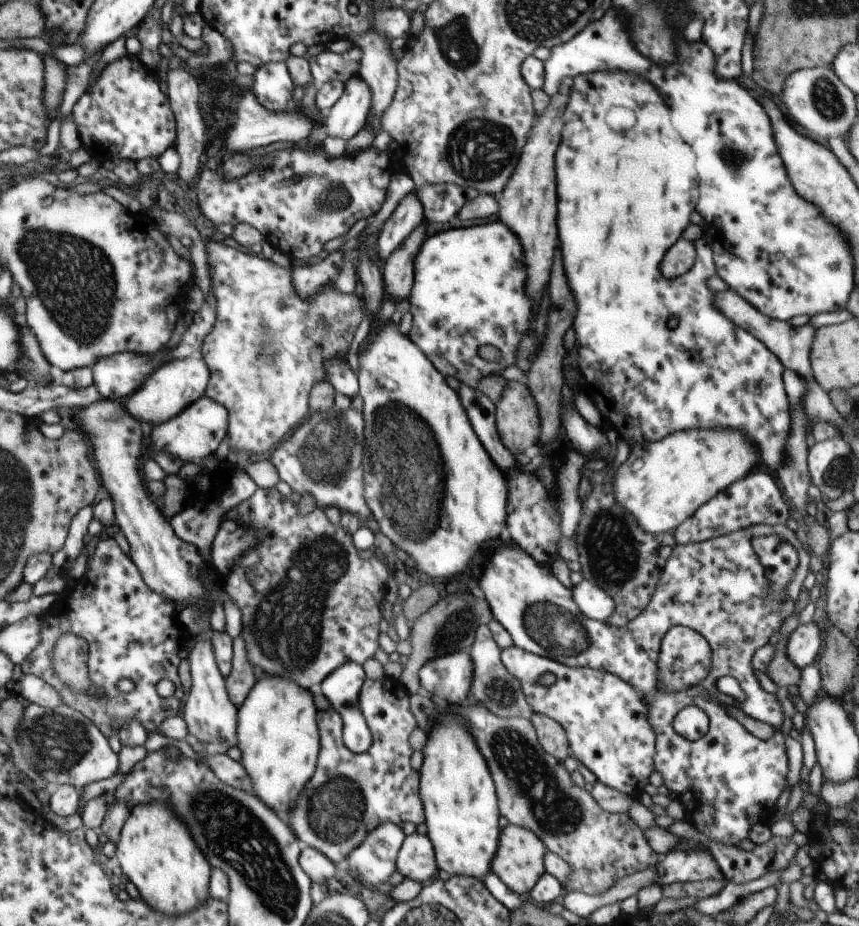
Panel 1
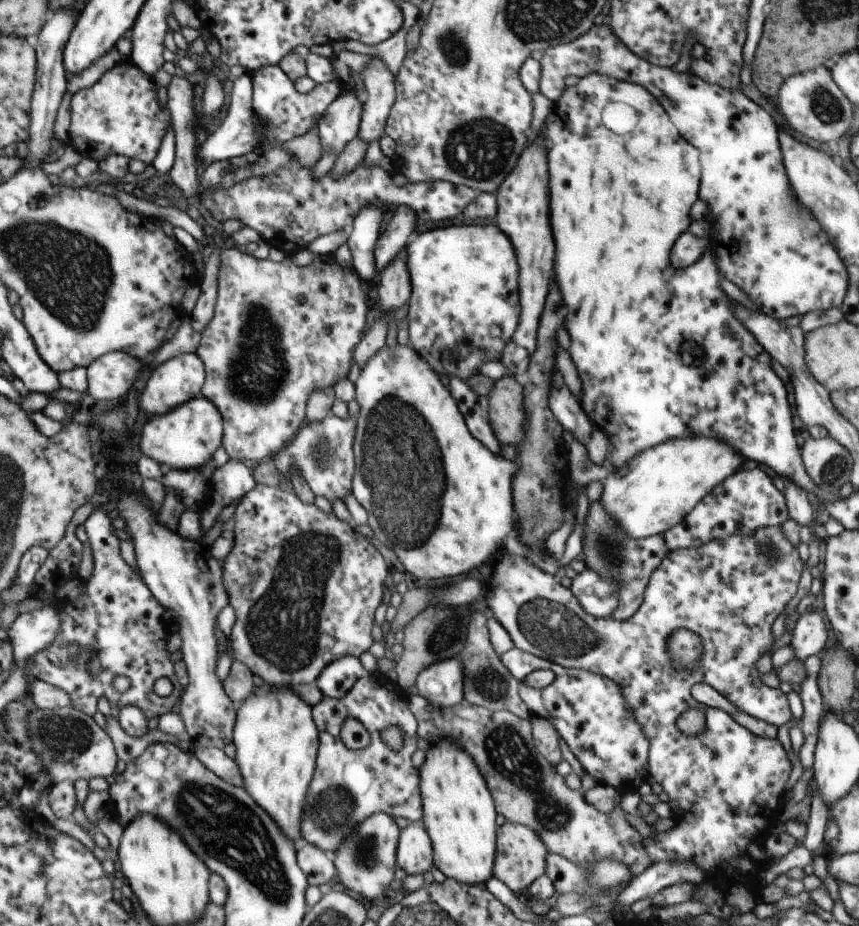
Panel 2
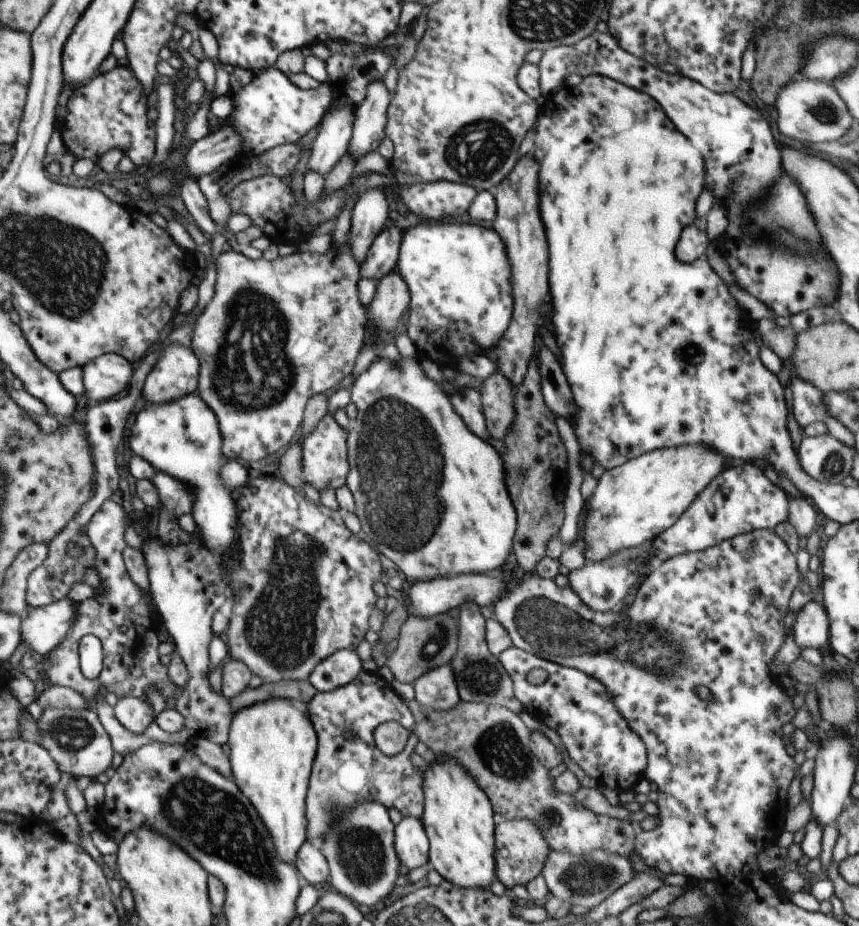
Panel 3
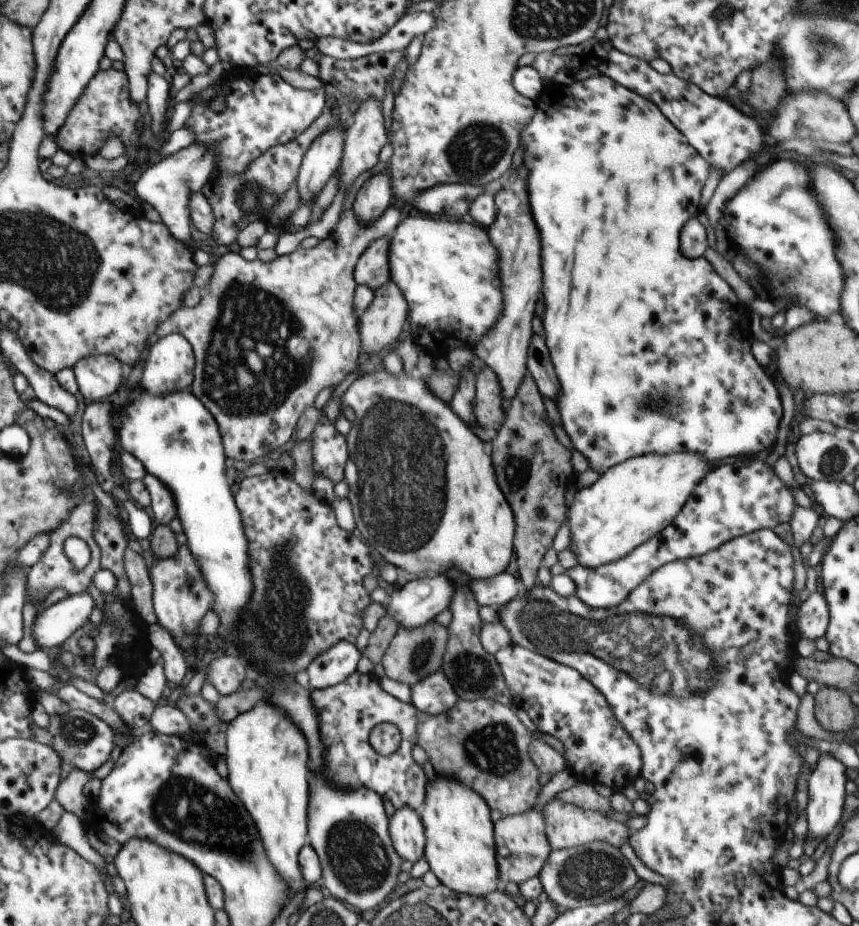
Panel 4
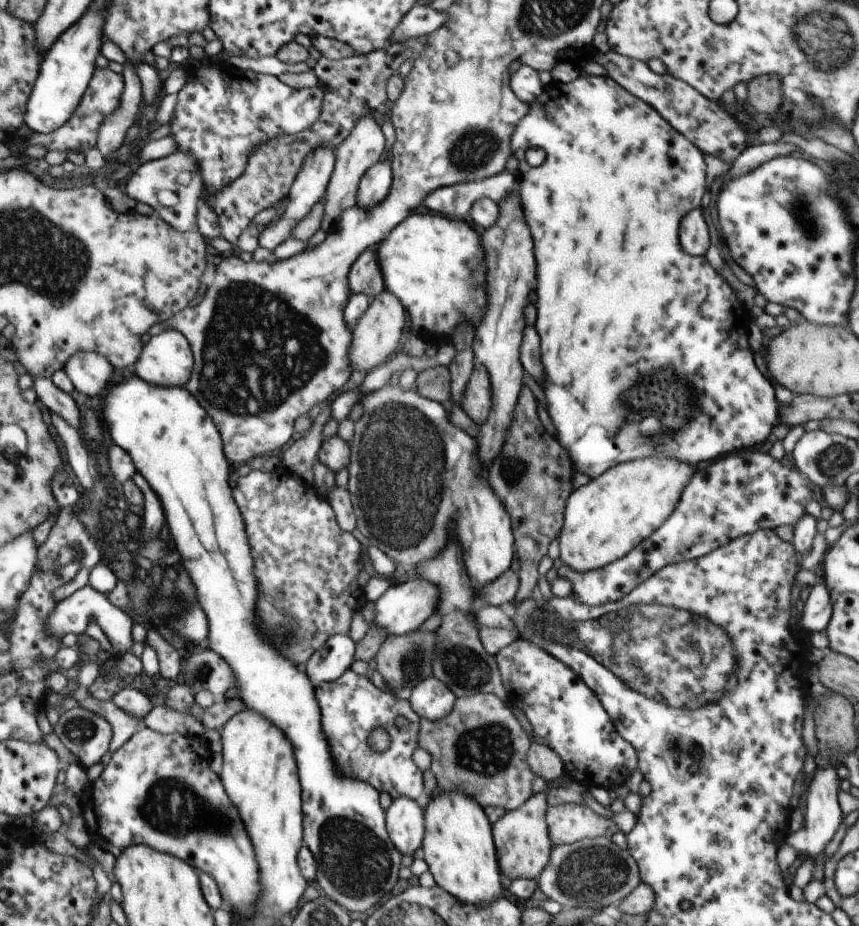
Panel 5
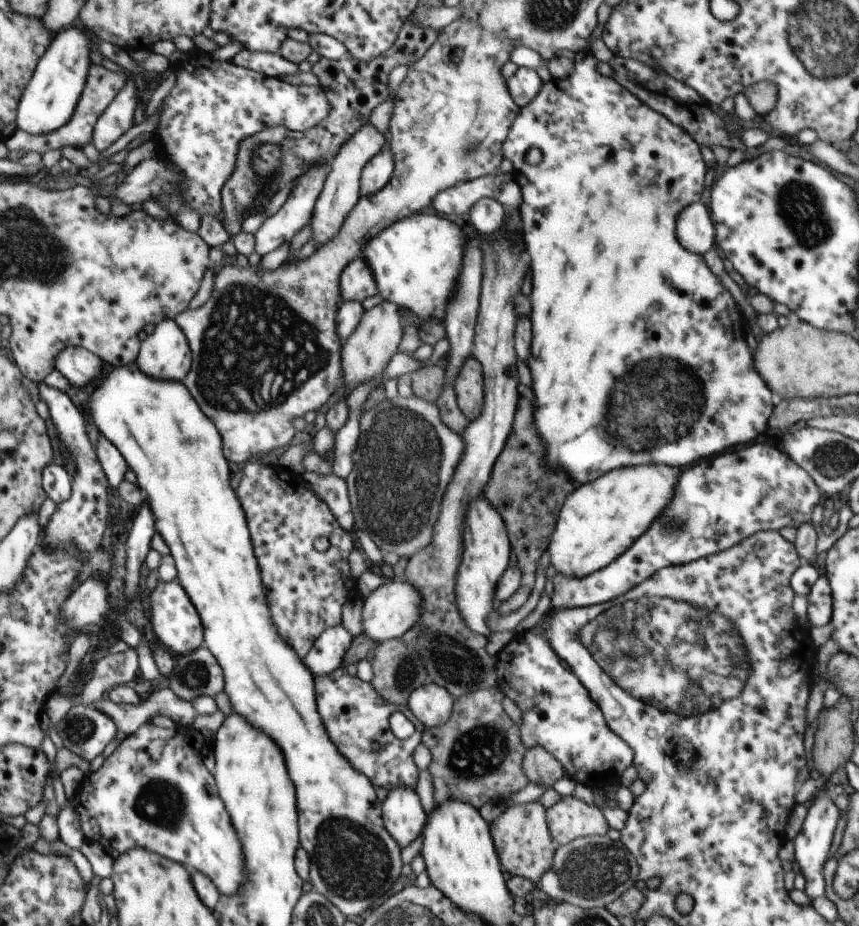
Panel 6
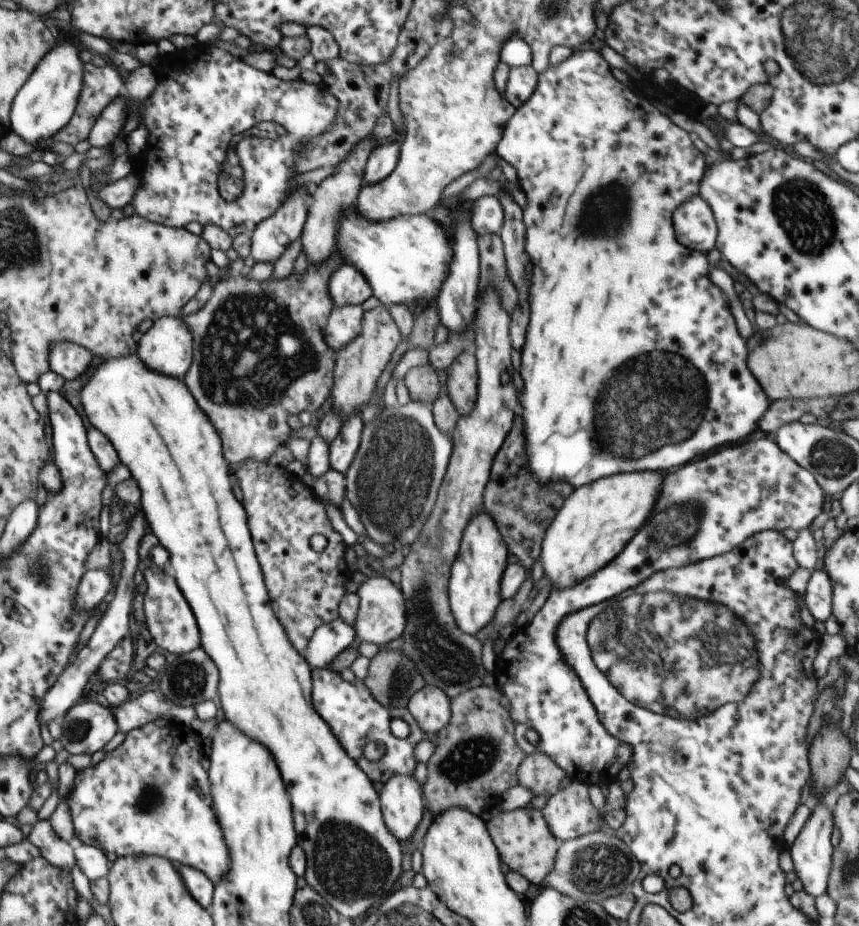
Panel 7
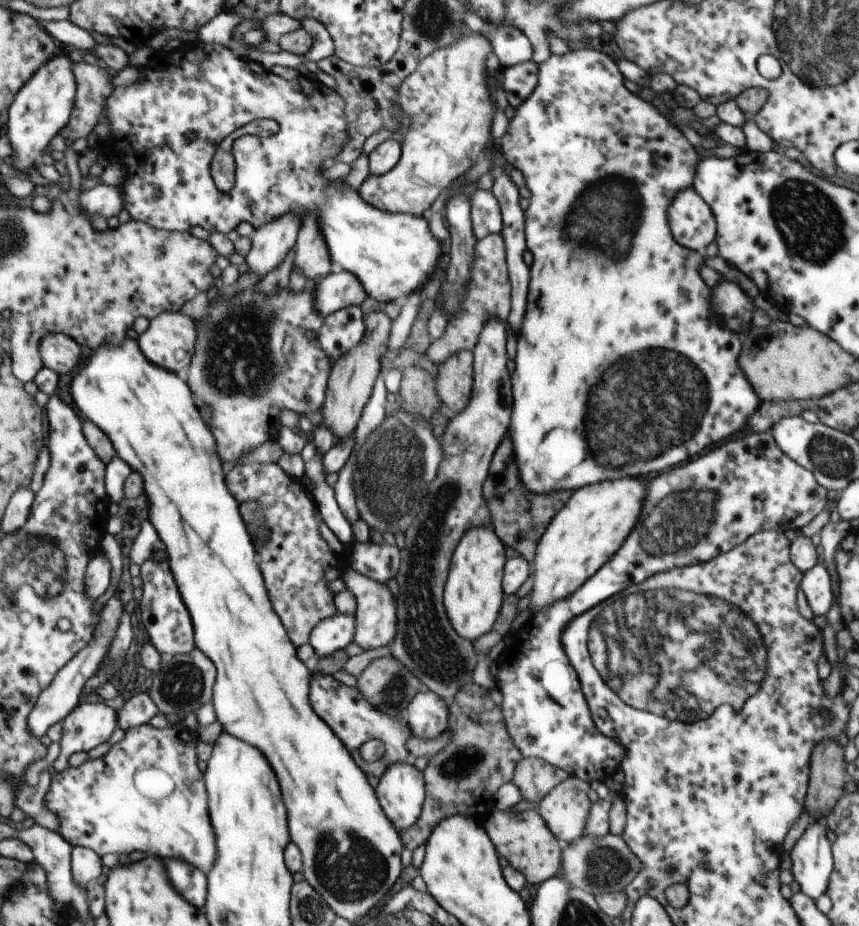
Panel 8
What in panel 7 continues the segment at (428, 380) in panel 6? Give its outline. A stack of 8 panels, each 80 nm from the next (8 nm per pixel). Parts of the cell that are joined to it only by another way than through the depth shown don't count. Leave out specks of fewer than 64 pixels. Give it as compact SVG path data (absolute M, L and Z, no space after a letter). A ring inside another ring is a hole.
M430 363L410 368L404 380L412 402L432 405L439 396L440 380Z

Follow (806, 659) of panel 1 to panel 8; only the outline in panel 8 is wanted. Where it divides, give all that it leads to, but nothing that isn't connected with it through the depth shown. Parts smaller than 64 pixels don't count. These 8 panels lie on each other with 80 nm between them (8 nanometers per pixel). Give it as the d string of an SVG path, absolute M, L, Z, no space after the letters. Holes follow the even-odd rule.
M817 563L804 573L800 588L806 595L806 600L814 615L827 616L834 602L834 594L832 594L832 578L825 565Z

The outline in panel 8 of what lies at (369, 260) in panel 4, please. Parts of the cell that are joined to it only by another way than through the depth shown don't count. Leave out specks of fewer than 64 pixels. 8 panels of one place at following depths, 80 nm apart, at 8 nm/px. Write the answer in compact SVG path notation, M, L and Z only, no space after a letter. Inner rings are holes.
M339 269L316 281L314 290L317 311L323 318L341 308L360 306L368 297L356 275Z

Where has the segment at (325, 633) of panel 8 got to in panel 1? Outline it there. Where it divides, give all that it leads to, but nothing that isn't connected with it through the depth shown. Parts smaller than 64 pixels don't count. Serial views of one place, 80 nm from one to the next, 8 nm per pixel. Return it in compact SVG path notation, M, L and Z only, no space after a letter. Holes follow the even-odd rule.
M347 662L333 670L320 684L320 692L329 700L343 720L343 741L353 753L363 753L372 746L372 735L359 705L359 694L366 675L362 665Z

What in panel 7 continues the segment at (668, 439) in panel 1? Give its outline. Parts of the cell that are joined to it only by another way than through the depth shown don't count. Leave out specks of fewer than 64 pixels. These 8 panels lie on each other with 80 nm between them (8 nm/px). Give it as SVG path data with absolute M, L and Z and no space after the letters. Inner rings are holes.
M620 472L570 490L543 538L541 555L545 574L542 585L571 587L610 564L653 514L667 472Z

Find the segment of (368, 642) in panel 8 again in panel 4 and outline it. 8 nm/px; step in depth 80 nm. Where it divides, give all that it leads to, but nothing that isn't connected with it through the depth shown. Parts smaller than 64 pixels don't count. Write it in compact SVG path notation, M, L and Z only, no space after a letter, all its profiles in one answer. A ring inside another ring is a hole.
M446 575L418 577L403 587L396 586L394 593L390 595L390 608L386 611L399 622L400 627L414 628L425 625L451 605L455 593L455 582L451 580L452 578Z

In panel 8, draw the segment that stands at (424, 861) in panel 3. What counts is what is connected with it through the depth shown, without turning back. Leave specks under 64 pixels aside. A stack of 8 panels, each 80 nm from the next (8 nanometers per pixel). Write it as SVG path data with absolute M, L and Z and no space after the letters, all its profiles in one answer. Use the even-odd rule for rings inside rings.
M408 762L394 763L381 776L375 793L388 820L403 833L421 815L425 799L423 772Z

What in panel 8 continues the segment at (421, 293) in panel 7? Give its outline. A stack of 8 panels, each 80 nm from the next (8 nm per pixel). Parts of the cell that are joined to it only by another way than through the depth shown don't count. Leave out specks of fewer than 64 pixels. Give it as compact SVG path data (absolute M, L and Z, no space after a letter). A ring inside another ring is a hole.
M199 39L194 43L183 43L181 47L174 52L164 52L164 50L156 50L152 54L152 58L148 60L148 64L142 68L142 79L139 83L130 87L116 87L112 95L108 98L105 105L102 119L109 122L111 131L111 141L105 139L102 148L107 148L112 155L113 162L119 162L126 168L125 182L122 184L124 199L123 209L130 213L130 217L138 222L152 225L153 228L162 229L164 232L189 232L193 227L202 228L209 234L212 232L220 232L228 235L235 230L240 223L246 222L254 227L254 230L262 227L264 224L269 224L272 220L278 219L280 216L286 215L286 212L296 212L300 216L308 215L308 212L314 212L318 216L319 228L324 232L325 242L331 257L333 270L339 269L351 272L356 275L356 278L363 284L366 289L367 296L376 298L380 301L382 307L386 303L393 302L396 298L408 298L414 291L422 290L424 285L430 280L430 276L438 267L438 260L442 254L440 249L440 241L434 238L434 234L430 231L427 216L417 216L409 213L386 213L372 205L367 204L360 196L358 191L348 189L341 180L329 181L324 178L322 170L326 169L333 163L335 157L339 154L341 147L347 141L346 133L346 116L345 103L342 98L335 92L334 89L326 87L316 78L309 78L305 75L300 76L297 80L284 80L274 75L271 70L266 70L264 66L258 62L251 61L248 58L237 58L231 50L220 44L204 43ZM143 70L145 72L143 72ZM144 73L144 76L143 76ZM257 119L271 119L278 125L278 131L270 138L246 135L246 138L238 140L242 144L234 144L234 158L236 158L236 186L229 194L220 192L214 184L212 176L210 176L210 162L214 156L214 150L218 148L218 144L232 134L236 128L242 128L244 124L252 123ZM188 134L198 134L194 140L188 139ZM246 142L246 146L244 146ZM250 142L250 144L248 144Z

